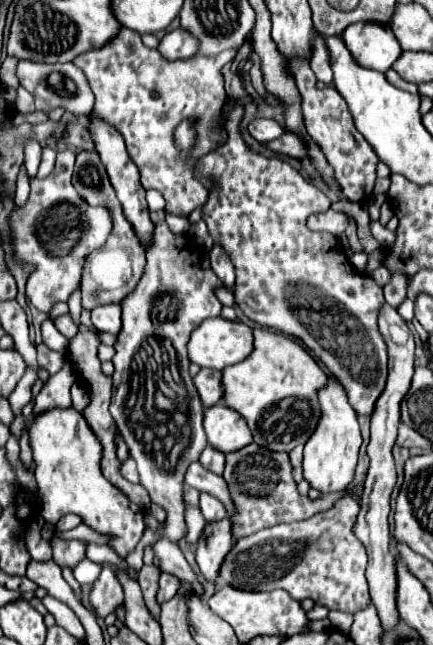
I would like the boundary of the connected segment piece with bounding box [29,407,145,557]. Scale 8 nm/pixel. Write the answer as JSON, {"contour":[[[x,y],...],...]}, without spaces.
{"contour":[[[55,407],[35,415],[29,423],[29,447],[33,451],[39,485],[37,505],[41,517],[49,523],[57,523],[63,515],[75,513],[95,531],[113,535],[109,545],[121,557],[127,557],[145,529],[145,511],[101,475],[101,445],[83,415],[73,407]]]}

